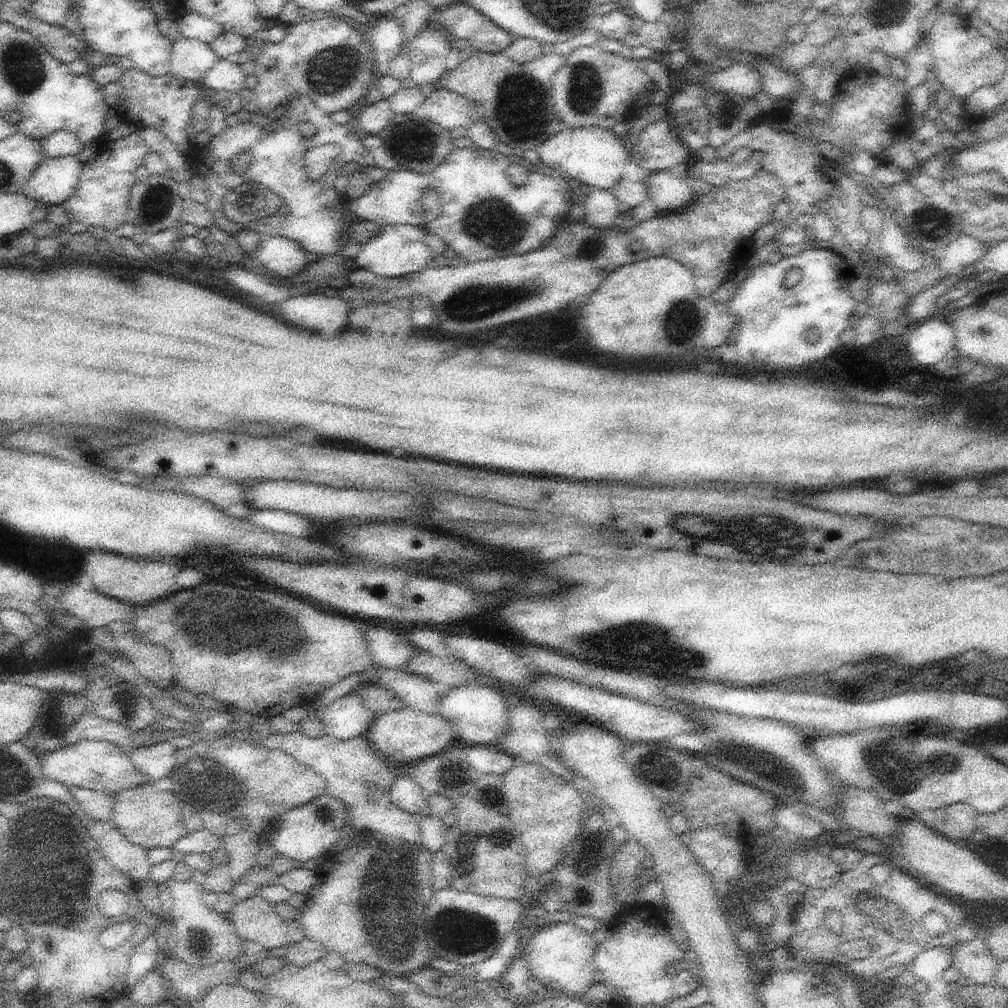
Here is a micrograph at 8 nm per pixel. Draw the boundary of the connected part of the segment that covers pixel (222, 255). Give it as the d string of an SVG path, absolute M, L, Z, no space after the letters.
M217 224L209 226L209 236L205 240L207 246L207 254L213 258L219 258L221 262L225 262L227 266L235 266L243 256L243 248L239 246L237 238L227 234L225 230L221 230Z

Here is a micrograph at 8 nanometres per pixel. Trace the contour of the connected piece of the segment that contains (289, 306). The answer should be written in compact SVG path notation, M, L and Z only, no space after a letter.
M321 292L311 296L283 298L281 316L285 322L315 332L335 332L347 324L351 308L343 298L329 298Z

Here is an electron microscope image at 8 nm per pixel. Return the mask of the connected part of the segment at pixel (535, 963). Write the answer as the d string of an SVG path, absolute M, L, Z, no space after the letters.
M551 924L537 928L529 944L525 946L525 962L527 962L527 972L535 976L547 992L565 992L571 998L585 998L587 1000L587 990L591 984L595 984L593 970L595 966L595 950L597 944L591 934L583 932L581 928L573 924Z

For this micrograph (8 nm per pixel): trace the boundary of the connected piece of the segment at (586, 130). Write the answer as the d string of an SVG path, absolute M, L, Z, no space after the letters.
M583 126L583 128L567 128L547 138L539 150L539 160L547 168L559 168L565 178L573 178L577 182L595 186L597 190L611 190L623 178L623 170L629 164L631 156L627 156L627 148L621 146L619 138L601 126Z

